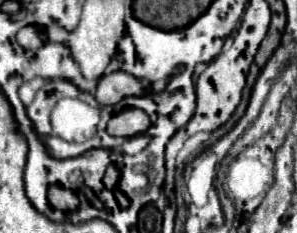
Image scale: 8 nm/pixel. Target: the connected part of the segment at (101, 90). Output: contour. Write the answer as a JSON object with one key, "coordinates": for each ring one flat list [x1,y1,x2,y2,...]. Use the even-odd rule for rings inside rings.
{"coordinates":[[111,72,111,74,103,74,97,80,95,100,101,106,109,106,109,104,117,104,125,96,139,96,143,92,145,92,145,84,135,76,127,72]]}

